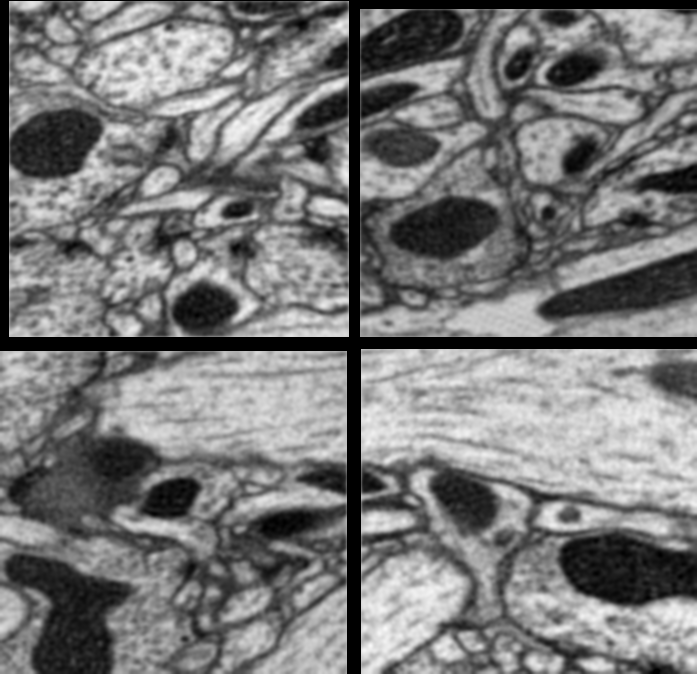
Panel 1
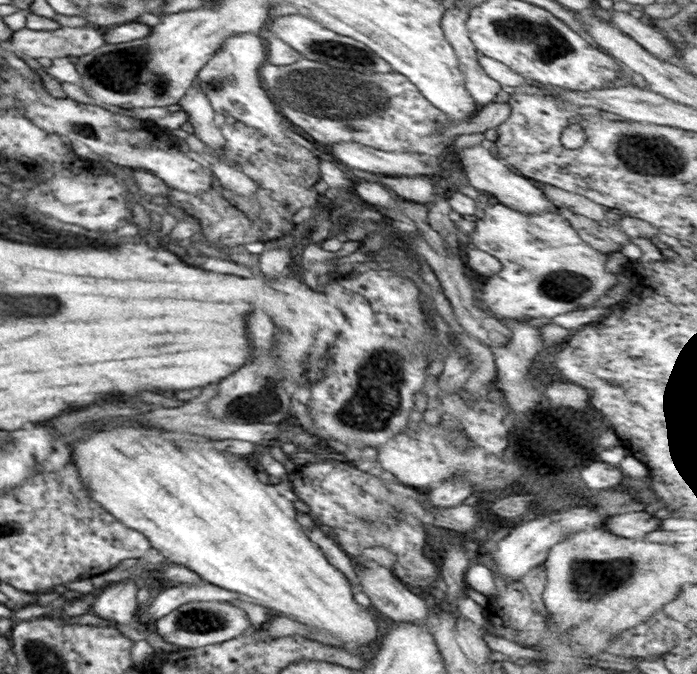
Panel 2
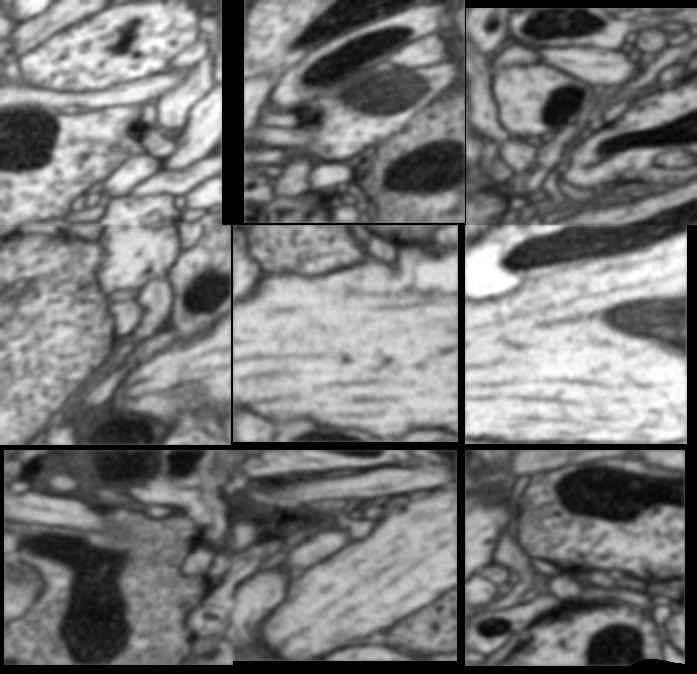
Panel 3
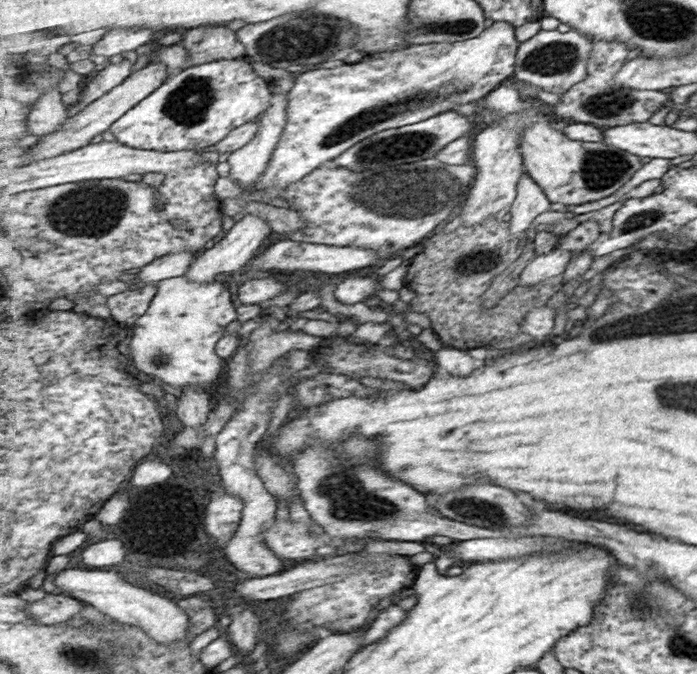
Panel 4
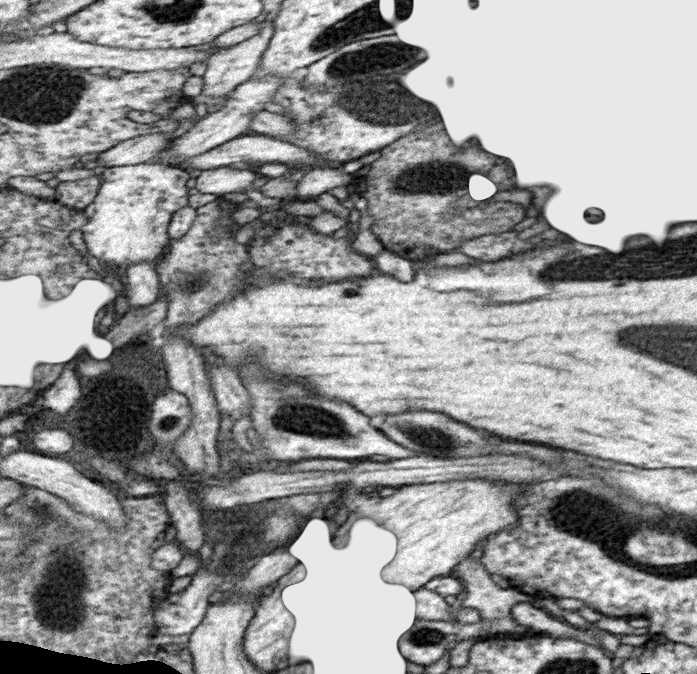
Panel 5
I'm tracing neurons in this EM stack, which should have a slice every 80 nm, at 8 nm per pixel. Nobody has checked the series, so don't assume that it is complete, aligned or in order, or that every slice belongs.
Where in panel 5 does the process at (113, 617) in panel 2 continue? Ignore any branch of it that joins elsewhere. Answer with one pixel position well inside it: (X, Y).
(495, 603)

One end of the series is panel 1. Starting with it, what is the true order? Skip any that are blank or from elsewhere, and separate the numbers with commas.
1, 3, 5, 4, 2

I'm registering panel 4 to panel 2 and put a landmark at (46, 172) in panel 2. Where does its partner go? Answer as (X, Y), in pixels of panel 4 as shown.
(671, 261)

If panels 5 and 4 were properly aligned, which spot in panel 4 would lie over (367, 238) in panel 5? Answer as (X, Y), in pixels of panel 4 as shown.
(424, 335)

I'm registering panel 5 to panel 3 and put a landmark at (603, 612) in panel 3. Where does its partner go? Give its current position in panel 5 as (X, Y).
(560, 642)

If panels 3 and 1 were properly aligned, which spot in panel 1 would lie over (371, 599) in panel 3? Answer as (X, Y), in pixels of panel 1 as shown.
(337, 656)

